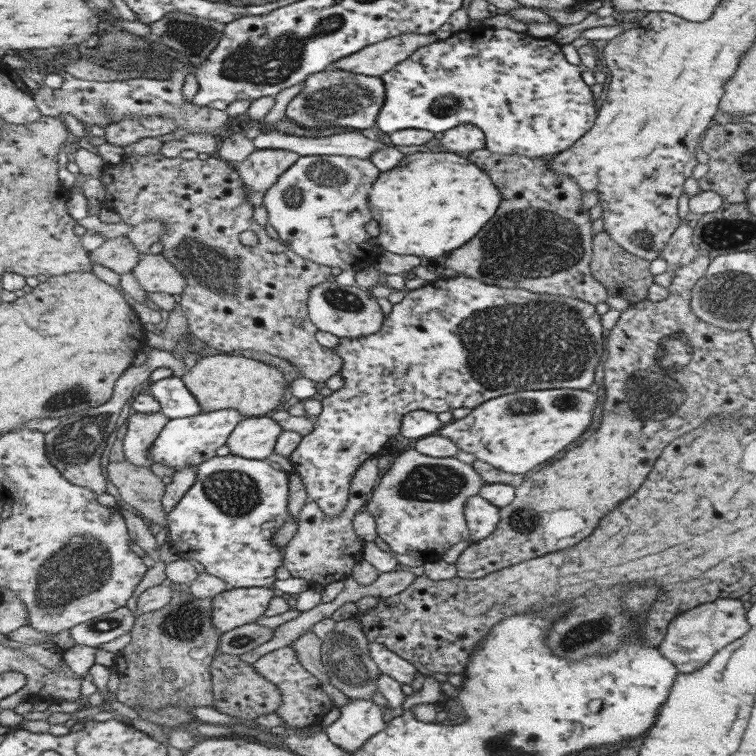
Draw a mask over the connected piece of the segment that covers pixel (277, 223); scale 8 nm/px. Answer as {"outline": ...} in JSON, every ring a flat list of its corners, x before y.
{"outline":[[300,156,300,160,282,175,276,184,270,188,264,199,264,205,268,211,269,223,278,233,283,242,287,242,295,254,299,254,304,260,330,268,339,268,345,271,357,271,367,268,385,250,379,245,373,246,367,232,367,224,373,220,370,195,373,184,381,176,379,168,370,160,352,158,347,156]]}

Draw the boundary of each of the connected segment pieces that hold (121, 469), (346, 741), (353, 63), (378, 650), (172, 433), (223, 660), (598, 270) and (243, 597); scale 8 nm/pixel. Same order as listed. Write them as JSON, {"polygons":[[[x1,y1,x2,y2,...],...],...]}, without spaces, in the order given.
{"polygons":[[[110,461,106,467,108,479,119,490,125,503,159,527,166,526,168,514,164,507,166,485,149,467,131,462]],[[349,697,349,704,339,707,339,712,339,718,326,727,327,736,338,748,351,754,387,728,381,707,373,700]],[[413,32,401,34,377,44,369,44,363,50,337,60,337,63,329,66,329,69,341,69,367,76,382,77,389,70,393,70,403,63,403,60,407,60,419,48,439,41,437,34,422,35]],[[371,643,369,649,371,649,371,657,375,659,383,674,386,673,401,684,413,686,417,674,420,673,415,665,384,645]],[[219,410,213,413,204,412,189,418,170,419,159,434,159,438,155,440,149,457,153,459,153,462,160,462,173,470,185,469,193,465,199,466,217,456,217,448,227,445,235,427,248,417,237,410]],[[219,652,211,663,210,672,215,693,215,708,221,713,254,723,259,716,276,713,283,706,283,693,273,681,258,672,258,668,243,661,239,655]],[[603,229,592,239,590,270,593,279,597,278,597,281,607,289,607,293,611,293,611,298,623,297,629,304,647,298,649,285,653,283,653,274,648,271,649,263,649,260,629,254,623,247,613,243,609,233,605,233]],[[272,587,229,589,213,599,212,624,222,634,256,623,278,592]]]}

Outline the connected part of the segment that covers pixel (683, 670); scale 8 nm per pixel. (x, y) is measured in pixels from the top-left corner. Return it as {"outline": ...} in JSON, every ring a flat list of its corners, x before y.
{"outline":[[721,597,691,608,675,616,666,629,666,634,656,650,673,664,678,674,690,674,703,668,723,646,727,646,749,630,745,622,745,608,739,599]]}

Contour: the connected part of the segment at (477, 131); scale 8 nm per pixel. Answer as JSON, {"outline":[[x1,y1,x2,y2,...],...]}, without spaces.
{"outline":[[462,124,452,131,443,133,441,140,443,148,449,148,451,152,473,153,487,147,485,132,475,124]]}

